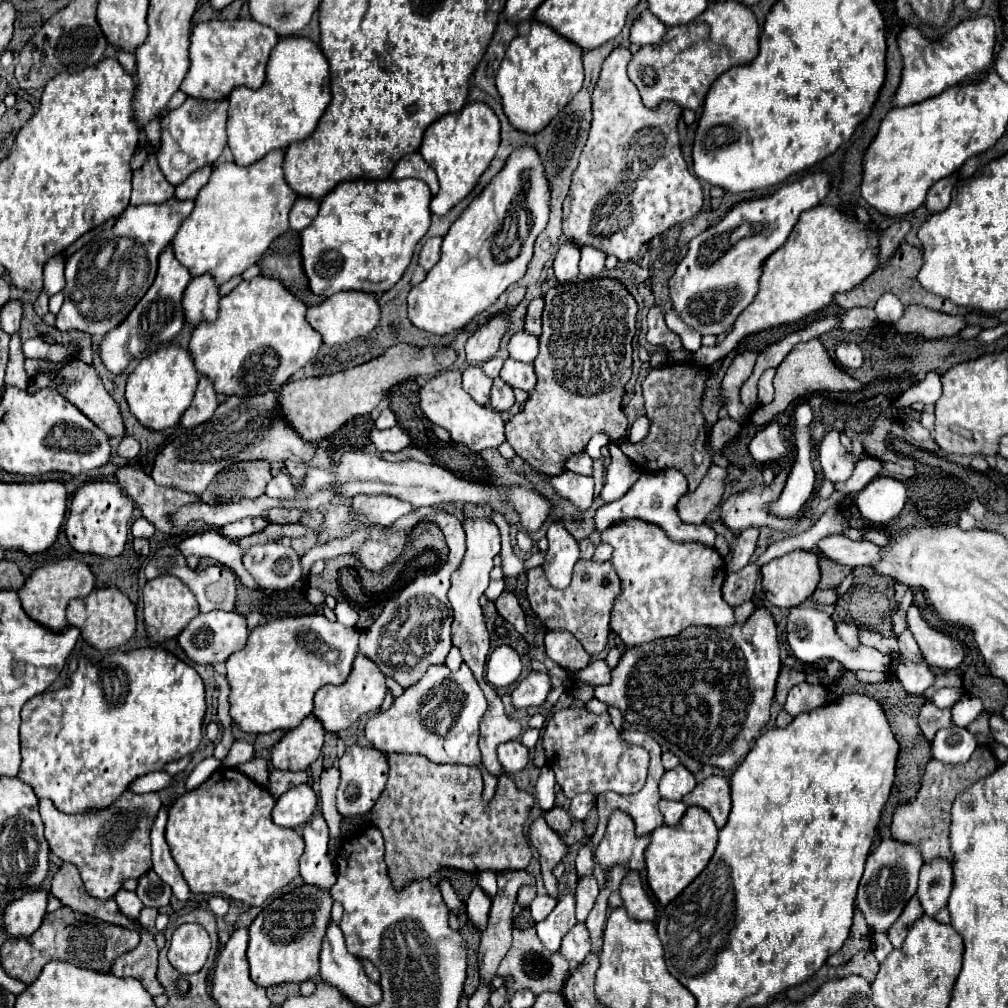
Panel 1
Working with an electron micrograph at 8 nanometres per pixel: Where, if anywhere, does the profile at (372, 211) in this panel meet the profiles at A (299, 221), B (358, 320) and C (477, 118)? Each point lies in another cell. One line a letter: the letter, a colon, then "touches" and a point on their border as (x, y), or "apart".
A: touches (314, 219)
B: touches (352, 290)
C: touches (429, 205)

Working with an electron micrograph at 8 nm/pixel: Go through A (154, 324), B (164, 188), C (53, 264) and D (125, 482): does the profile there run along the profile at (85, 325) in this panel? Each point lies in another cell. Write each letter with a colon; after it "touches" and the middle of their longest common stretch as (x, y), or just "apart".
A: touches (143, 294)
B: touches (150, 203)
C: touches (64, 273)
D: apart

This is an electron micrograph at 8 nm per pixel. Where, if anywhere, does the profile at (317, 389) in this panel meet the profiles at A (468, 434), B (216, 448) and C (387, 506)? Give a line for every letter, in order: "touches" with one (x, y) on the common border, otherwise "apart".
A: touches (439, 372)
B: touches (288, 423)
C: apart

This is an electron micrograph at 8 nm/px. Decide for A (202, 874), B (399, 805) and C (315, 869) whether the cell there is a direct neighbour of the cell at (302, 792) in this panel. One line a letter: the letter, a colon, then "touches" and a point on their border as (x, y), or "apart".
A: touches (278, 825)
B: apart
C: touches (306, 822)

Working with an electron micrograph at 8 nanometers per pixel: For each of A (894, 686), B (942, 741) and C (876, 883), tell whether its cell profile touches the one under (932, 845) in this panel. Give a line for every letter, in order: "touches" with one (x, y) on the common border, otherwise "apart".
A: touches (910, 799)
B: touches (955, 764)
C: touches (910, 844)

